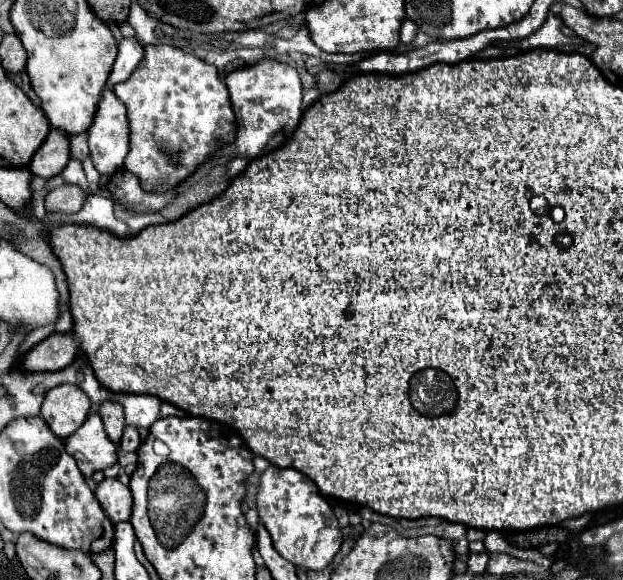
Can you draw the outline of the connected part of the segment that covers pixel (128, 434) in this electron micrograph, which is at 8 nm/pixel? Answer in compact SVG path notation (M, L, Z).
M125 426L119 448L125 450L125 452L135 452L135 450L139 448L139 444L141 444L141 438L139 438L137 428L135 428L135 426Z

